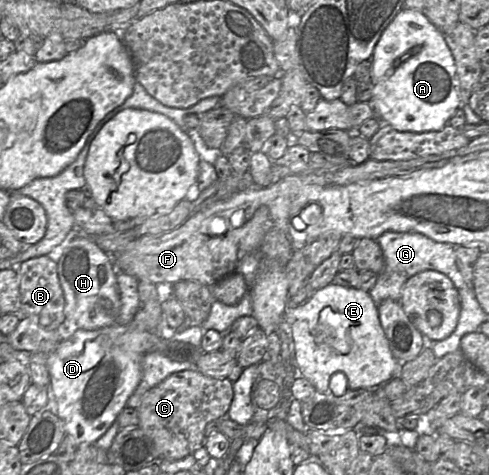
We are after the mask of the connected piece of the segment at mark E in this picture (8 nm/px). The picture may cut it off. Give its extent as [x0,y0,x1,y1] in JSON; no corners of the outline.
[284,283,405,394]

